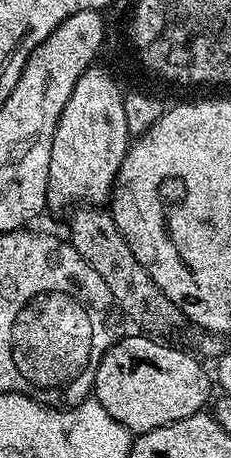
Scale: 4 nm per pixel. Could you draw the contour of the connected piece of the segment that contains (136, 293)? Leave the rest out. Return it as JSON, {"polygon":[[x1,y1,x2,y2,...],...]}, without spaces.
{"polygon":[[79,206,70,213,71,216,71,236,69,243,105,278,105,286,109,286,109,294,113,294,115,307,120,313,124,312,131,320,136,320,140,324,140,329,146,330,151,334,159,334,162,328,179,328,185,324,183,311,149,278,145,266,137,262,133,250,125,242,121,230,113,222,110,211,104,210,99,206]]}

